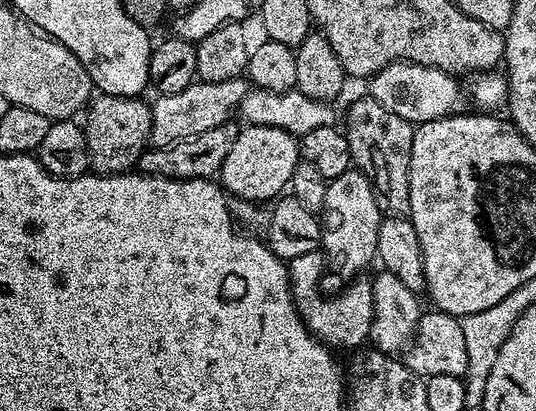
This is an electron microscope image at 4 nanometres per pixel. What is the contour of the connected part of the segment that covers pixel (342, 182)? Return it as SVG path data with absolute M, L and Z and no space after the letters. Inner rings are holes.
M353 167L329 181L326 187L326 203L318 215L320 219L320 243L326 254L326 265L343 279L352 279L376 257L378 227L382 220L382 205L365 173Z

